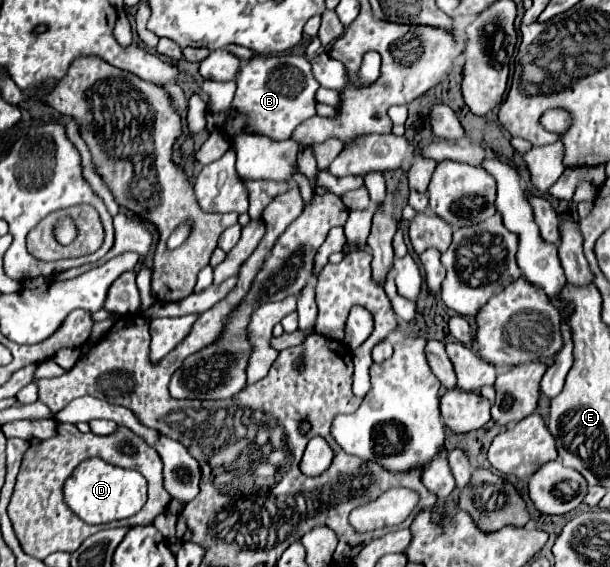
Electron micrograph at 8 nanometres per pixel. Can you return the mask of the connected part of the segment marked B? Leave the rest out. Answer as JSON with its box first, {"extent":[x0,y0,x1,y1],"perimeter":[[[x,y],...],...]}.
{"extent":[222,55,318,141],"perimeter":[[[256,55],[250,59],[242,69],[242,75],[238,73],[238,91],[234,101],[230,103],[226,111],[226,121],[222,125],[222,133],[226,135],[228,141],[232,141],[236,135],[248,133],[248,135],[266,135],[270,139],[290,139],[294,129],[316,115],[316,91],[318,91],[318,81],[312,75],[312,65],[300,55]]]}

